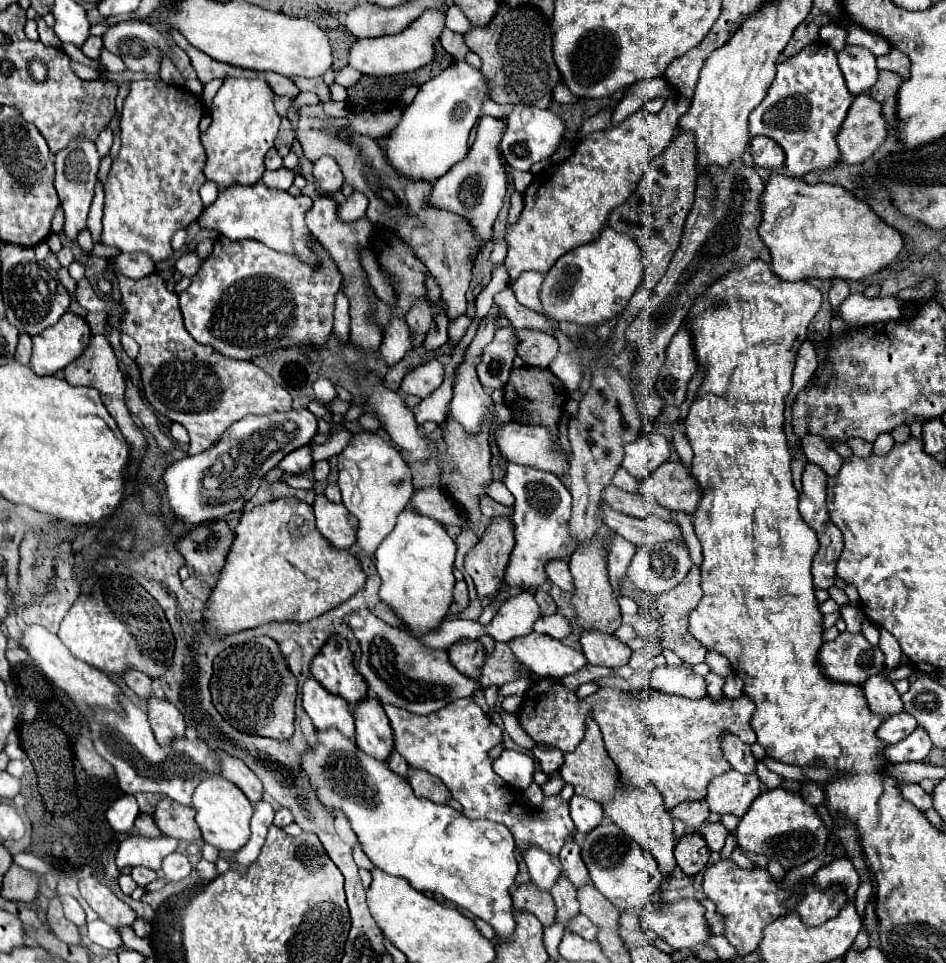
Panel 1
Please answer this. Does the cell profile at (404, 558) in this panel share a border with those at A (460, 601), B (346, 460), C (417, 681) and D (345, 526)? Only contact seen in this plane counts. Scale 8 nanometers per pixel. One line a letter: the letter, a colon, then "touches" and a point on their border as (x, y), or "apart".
A: touches (452, 598)
B: touches (389, 532)
C: touches (410, 632)
D: apart

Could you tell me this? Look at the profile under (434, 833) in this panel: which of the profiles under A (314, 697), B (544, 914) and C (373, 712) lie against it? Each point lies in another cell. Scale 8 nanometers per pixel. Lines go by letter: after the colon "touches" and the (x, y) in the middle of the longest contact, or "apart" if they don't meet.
A: touches (337, 729)
B: touches (511, 897)
C: touches (367, 753)

